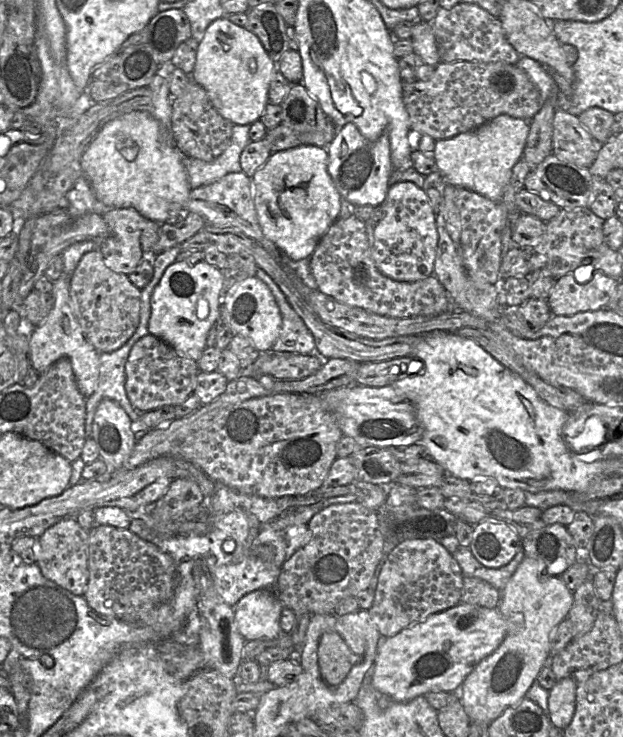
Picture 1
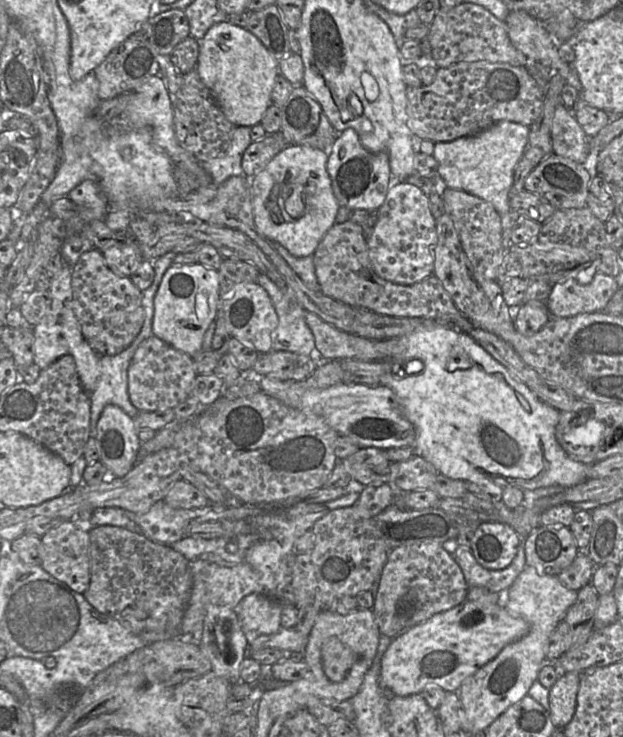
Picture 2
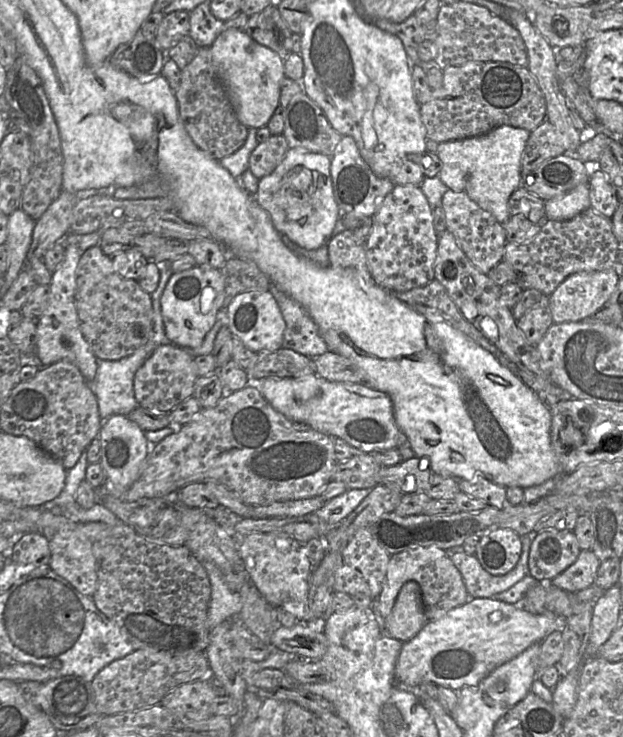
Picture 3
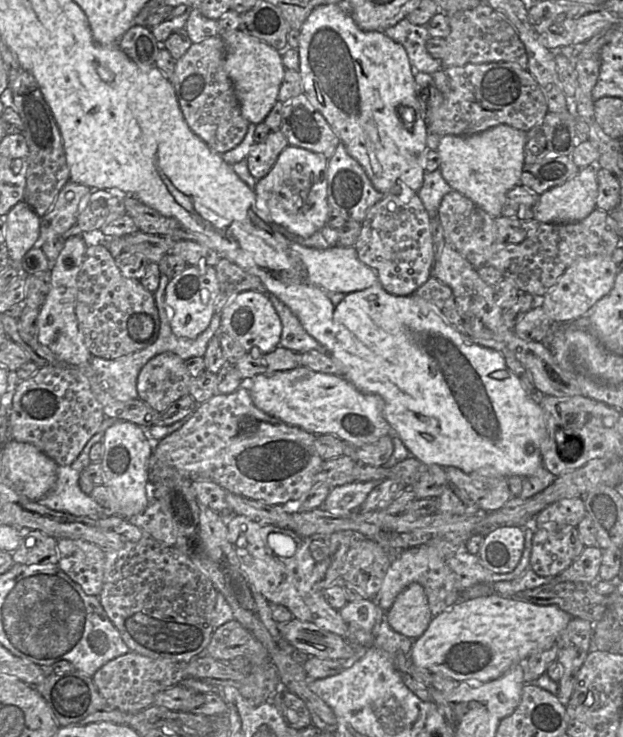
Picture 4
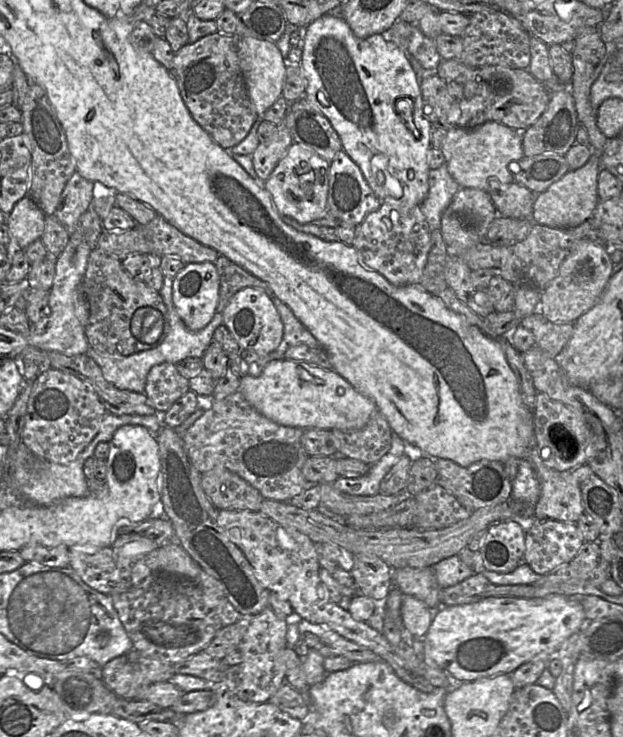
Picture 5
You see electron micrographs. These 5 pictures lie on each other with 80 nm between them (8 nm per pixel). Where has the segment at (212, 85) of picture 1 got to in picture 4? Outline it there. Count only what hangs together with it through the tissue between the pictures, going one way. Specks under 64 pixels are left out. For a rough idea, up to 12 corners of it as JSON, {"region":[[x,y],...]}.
{"region":[[241,30],[220,33],[242,116],[278,99],[281,53]]}

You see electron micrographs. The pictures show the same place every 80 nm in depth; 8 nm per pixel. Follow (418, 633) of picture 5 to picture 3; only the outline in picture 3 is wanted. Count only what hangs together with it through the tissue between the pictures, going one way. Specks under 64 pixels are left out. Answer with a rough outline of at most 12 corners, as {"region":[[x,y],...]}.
{"region":[[420,585],[400,589],[384,629],[406,642],[427,621]]}

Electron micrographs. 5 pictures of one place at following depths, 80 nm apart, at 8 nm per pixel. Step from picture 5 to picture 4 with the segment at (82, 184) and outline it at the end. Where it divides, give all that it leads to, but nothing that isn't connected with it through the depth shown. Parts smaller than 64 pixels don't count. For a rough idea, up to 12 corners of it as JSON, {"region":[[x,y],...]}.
{"region":[[68,181],[41,217],[35,247],[67,239],[90,192]]}

